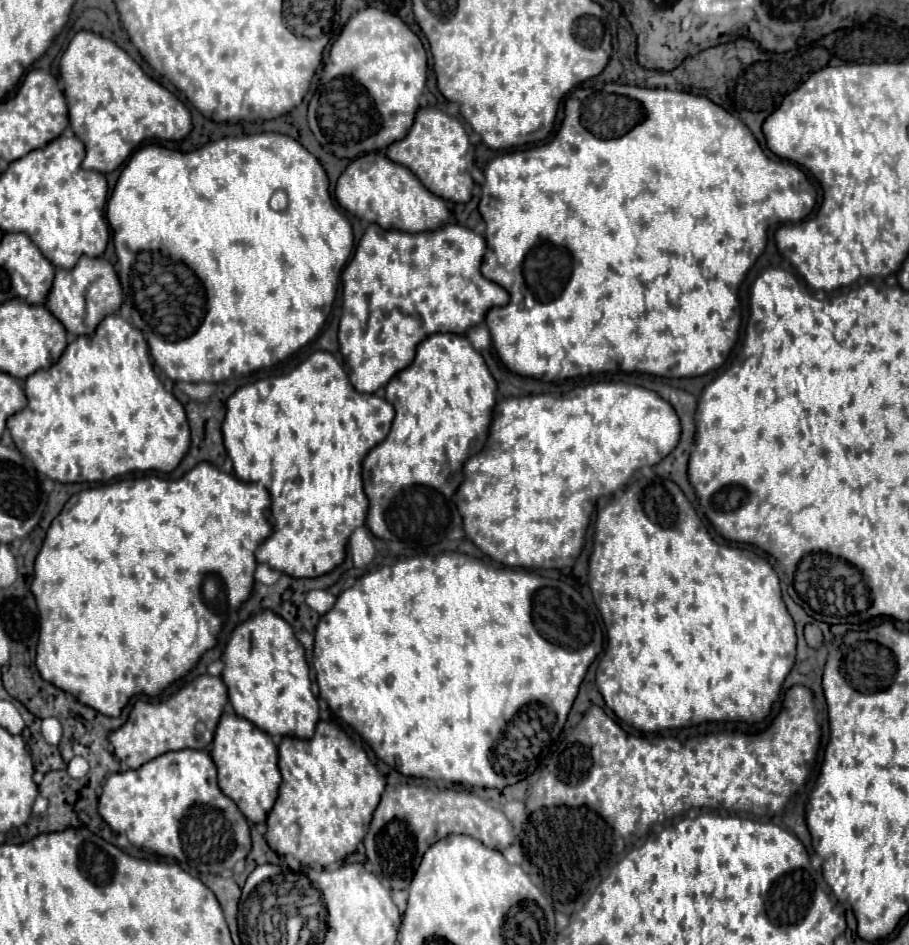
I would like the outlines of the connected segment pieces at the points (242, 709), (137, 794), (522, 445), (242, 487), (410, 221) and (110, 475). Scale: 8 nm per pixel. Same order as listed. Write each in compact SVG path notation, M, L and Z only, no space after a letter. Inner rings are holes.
M264 611L238 625L232 631L222 661L222 681L228 687L228 697L236 715L248 719L258 729L274 737L312 737L318 723L318 701L312 693L310 667L294 629L282 617L272 611Z
M182 749L174 753L164 753L148 761L140 769L114 773L104 783L98 813L110 825L112 831L126 835L132 845L158 853L162 857L172 857L184 867L196 869L198 873L220 875L224 869L234 869L234 865L238 861L244 861L252 849L250 825L236 807L236 803L232 803L232 799L228 799L220 791L216 779L216 765L206 751Z
M594 383L588 387L578 387L574 391L568 391L564 395L526 395L526 397L502 399L494 407L494 419L490 425L486 447L480 455L474 455L464 463L464 477L466 479L460 485L458 495L454 495L458 511L464 519L466 537L470 541L474 541L474 545L482 553L486 553L494 561L504 563L508 567L524 567L524 569L572 567L584 549L584 537L586 537L590 517L596 509L598 499L612 497L618 489L624 489L628 485L628 481L632 479L632 475L636 475L638 469L654 467L662 459L666 459L676 449L680 435L682 435L682 425L680 425L680 419L678 419L674 407L668 401L664 401L658 393L644 389L644 387L638 387L638 385L630 385L630 383Z
M200 463L188 471L182 479L162 479L148 475L142 479L126 479L112 485L80 491L70 497L62 513L52 521L44 545L36 557L32 593L36 597L40 613L40 639L36 667L42 679L50 681L58 689L72 693L80 703L96 709L108 717L120 717L122 709L134 695L160 695L166 687L188 675L200 661L200 657L218 643L218 635L224 627L226 615L240 609L240 605L250 597L254 587L256 571L256 551L268 535L272 535L272 499L268 489L260 483L244 483L234 475L222 473L210 463Z
M366 153L354 159L338 179L336 199L344 209L368 223L408 233L432 231L432 227L440 227L440 223L448 223L452 217L444 199L432 195L412 171L392 163L384 153Z
M108 315L96 329L96 333L92 337L76 337L64 351L64 355L60 357L58 363L54 363L50 369L40 369L36 371L34 375L30 375L26 379L26 385L24 385L24 391L26 391L26 397L28 397L28 405L12 415L8 419L8 429L10 429L10 435L14 439L14 445L16 449L20 449L34 465L36 469L50 477L52 481L58 481L58 483L98 483L98 481L110 481L118 475L126 475L126 473L132 473L132 471L158 471L158 473L172 473L180 461L186 457L188 449L190 449L190 427L188 427L188 419L186 419L186 413L184 413L184 407L182 403L164 389L162 381L158 379L152 363L150 363L150 355L148 355L148 343L142 335L140 329L132 327L128 321L124 321L122 317L118 315Z

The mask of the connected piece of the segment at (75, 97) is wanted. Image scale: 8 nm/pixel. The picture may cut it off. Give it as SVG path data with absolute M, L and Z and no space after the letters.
M80 31L74 35L74 39L70 41L68 49L60 59L60 75L64 81L64 95L68 99L70 109L70 127L86 147L86 157L82 161L84 169L112 173L130 159L132 151L140 149L142 145L154 141L178 143L188 139L192 131L190 111L182 101L178 101L176 95L172 95L160 83L152 81L126 51L90 31Z

